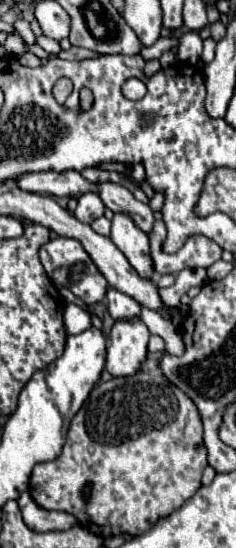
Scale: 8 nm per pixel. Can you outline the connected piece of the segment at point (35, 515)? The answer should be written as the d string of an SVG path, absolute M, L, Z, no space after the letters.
M24 492L18 498L18 506L20 506L20 512L22 512L26 526L30 530L36 530L36 532L52 532L52 530L66 532L78 524L78 520L72 514L50 512L50 510L38 508L38 504L34 504L34 500L30 498L28 492Z

